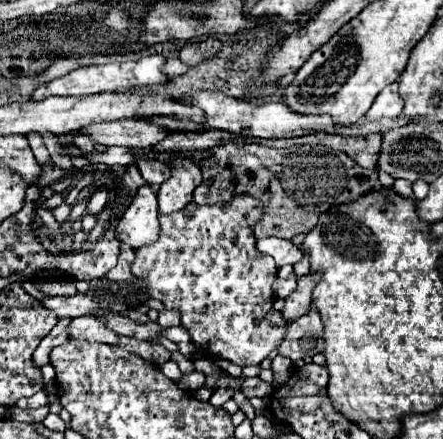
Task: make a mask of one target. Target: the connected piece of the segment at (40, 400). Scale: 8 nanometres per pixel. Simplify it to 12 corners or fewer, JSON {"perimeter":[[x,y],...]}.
{"perimeter":[[44,390],[29,398],[21,398],[21,409],[38,408],[48,404]]}

